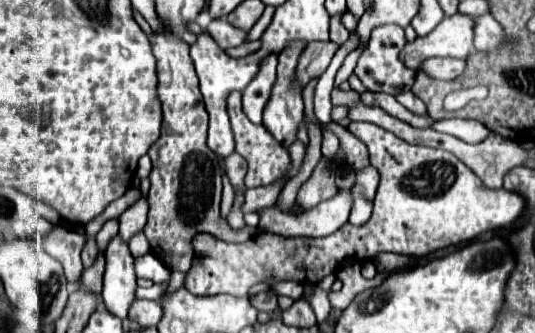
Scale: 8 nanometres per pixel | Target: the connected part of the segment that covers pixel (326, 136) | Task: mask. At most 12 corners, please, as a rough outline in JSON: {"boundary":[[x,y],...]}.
{"boundary":[[322,131],[322,155],[330,159],[336,155],[338,137]]}

